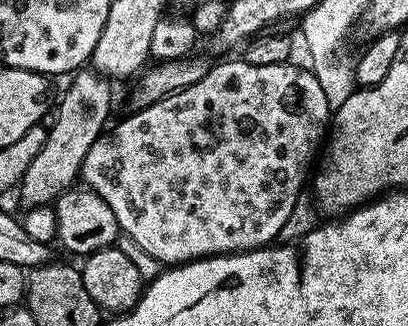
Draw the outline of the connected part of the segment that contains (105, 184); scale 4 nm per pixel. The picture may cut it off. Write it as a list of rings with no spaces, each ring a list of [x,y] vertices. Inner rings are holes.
[[[244,61],[221,63],[218,67],[217,64],[210,66],[207,74],[195,81],[195,85],[184,87],[174,95],[167,95],[155,105],[144,107],[141,111],[129,113],[122,123],[114,122],[99,136],[81,165],[79,175],[84,186],[103,197],[107,205],[111,205],[111,213],[115,213],[122,232],[129,235],[144,252],[155,257],[161,265],[189,263],[192,259],[204,259],[207,255],[229,255],[235,251],[253,251],[256,247],[270,246],[278,238],[276,235],[288,225],[289,218],[297,207],[297,198],[301,195],[301,178],[310,174],[331,123],[331,110],[327,105],[324,82],[314,75],[312,70],[305,68],[304,71],[301,67],[293,66],[292,62],[251,65]]]

